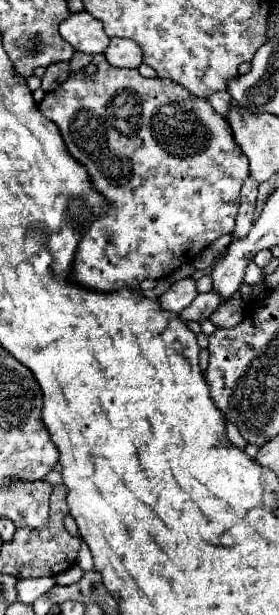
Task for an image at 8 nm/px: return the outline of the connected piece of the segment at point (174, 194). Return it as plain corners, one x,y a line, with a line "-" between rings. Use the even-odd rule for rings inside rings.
76,51
72,55
72,59
70,59
70,77
58,89
54,89
52,93
46,93
46,97
42,99
42,103
38,105
38,109
48,119
52,119
58,125
58,129
62,131
62,139
64,139
70,155
76,161
80,161
82,165
86,165
94,187
114,205
100,219
94,219
92,215
88,215
88,211
84,211
80,205
72,205
70,207
70,215
76,221
92,221
90,227
88,227
88,231
82,235
82,241
78,245
76,259
74,259
74,265
72,265
72,279
76,283
82,283
84,287
96,289
96,291
116,291
116,289
120,289
124,285
138,287
138,283
142,279
148,279
148,277
152,277
152,279
160,279
162,277
164,279
172,271
176,271
180,265
192,263
212,241
220,239
222,235
232,235
234,233
236,215
238,215
238,207
240,207
240,189
242,189
244,179
248,177
248,159
246,159
246,155
242,155
238,143
234,143
234,137
232,137
232,131
230,131
228,123
218,113
214,113
214,109
210,107
208,101
192,97
188,91
184,91
184,87
180,87
172,79
160,79
160,77
146,79
136,69
118,69
118,67
112,67
104,59
104,55
88,55
88,53
-
90,63
96,65
96,73
94,75
84,75
84,67
90,65

